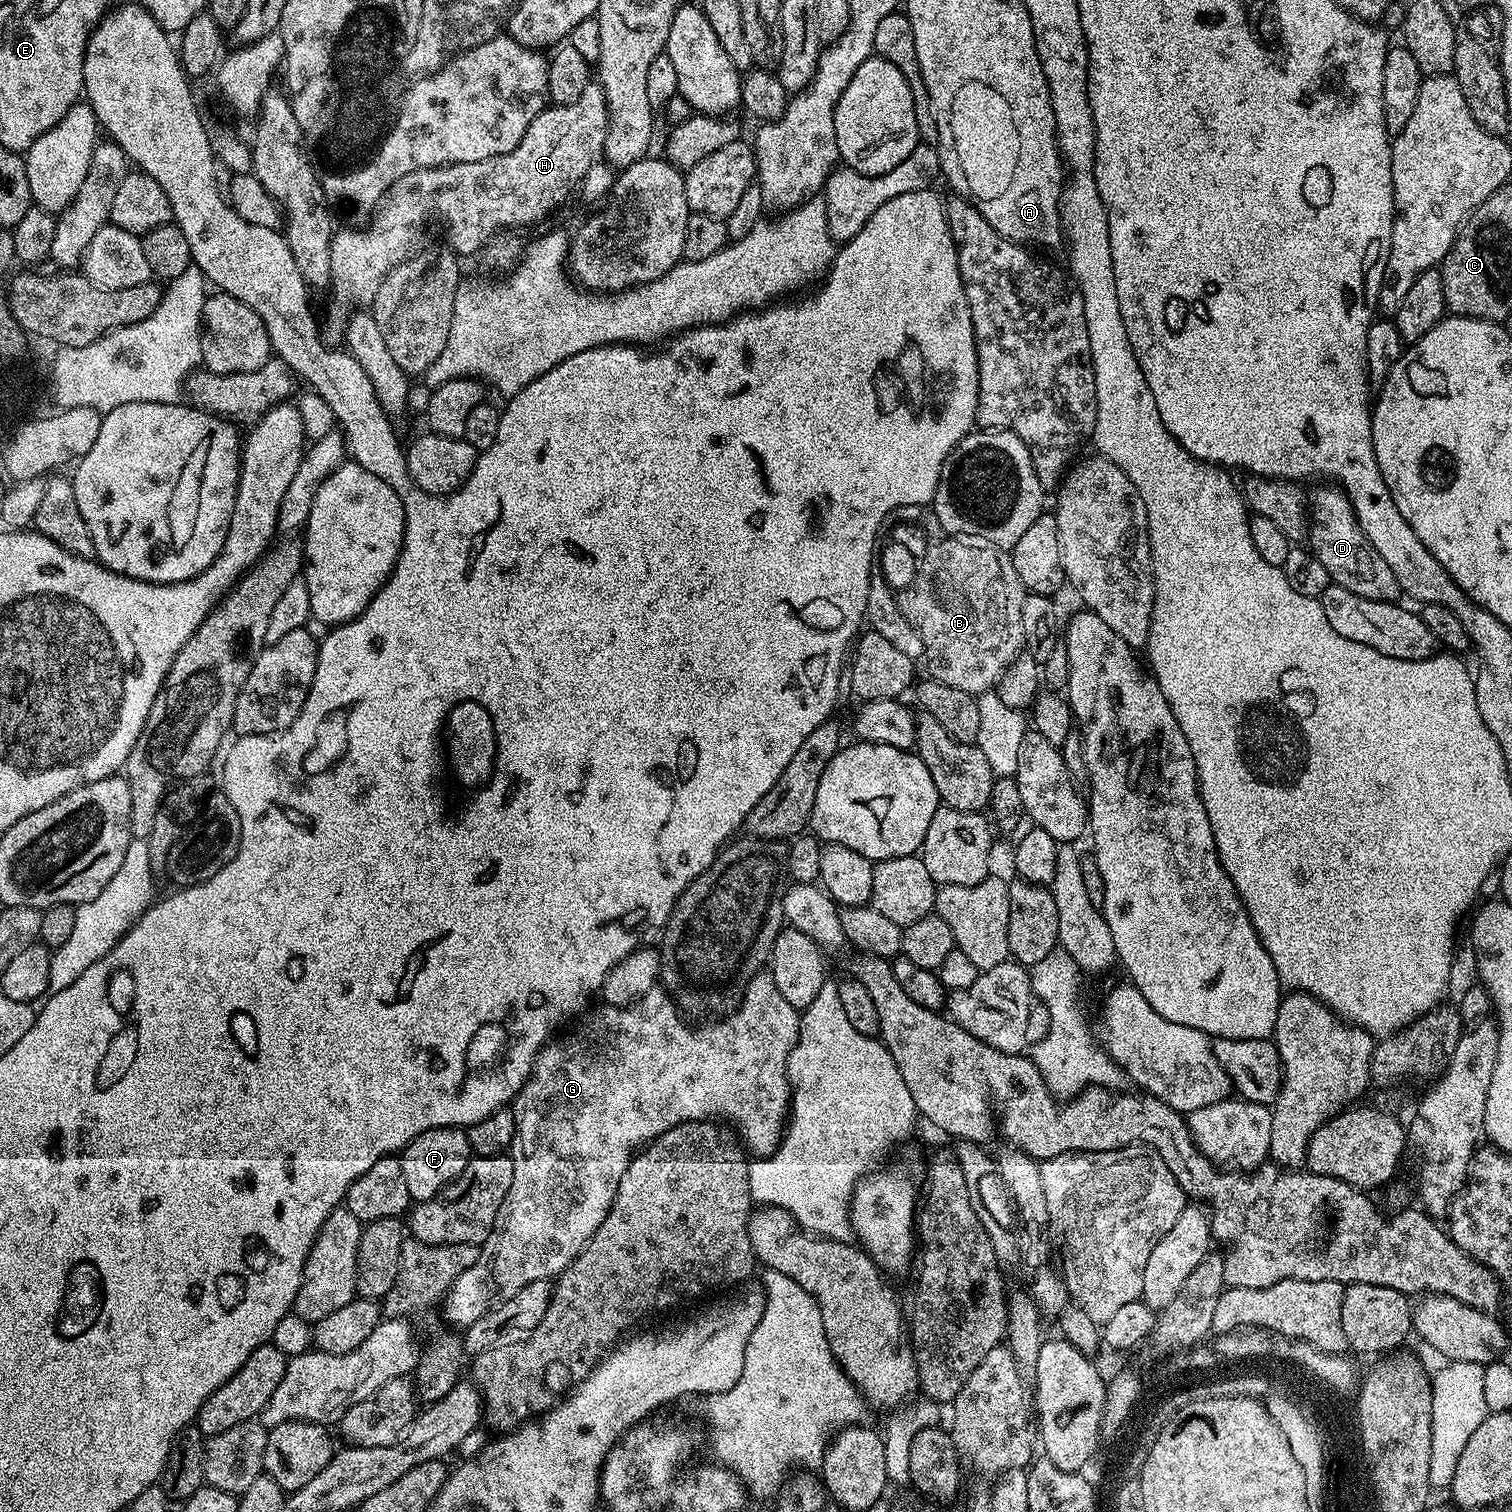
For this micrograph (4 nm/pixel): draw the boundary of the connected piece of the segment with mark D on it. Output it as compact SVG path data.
M1328 486L1332 488L1320 488L1316 493L1310 496L1310 552L1318 562L1326 568L1331 576L1331 583L1342 586L1346 590L1350 590L1354 594L1358 594L1362 598L1370 598L1371 600L1391 600L1393 602L1401 599L1400 583L1398 578L1394 578L1394 570L1390 570L1390 566L1386 566L1382 554L1378 554L1378 550L1374 550L1374 546L1366 538L1366 534L1362 530L1362 526L1358 522L1358 518L1354 514L1354 506L1350 502L1348 493L1339 486Z

